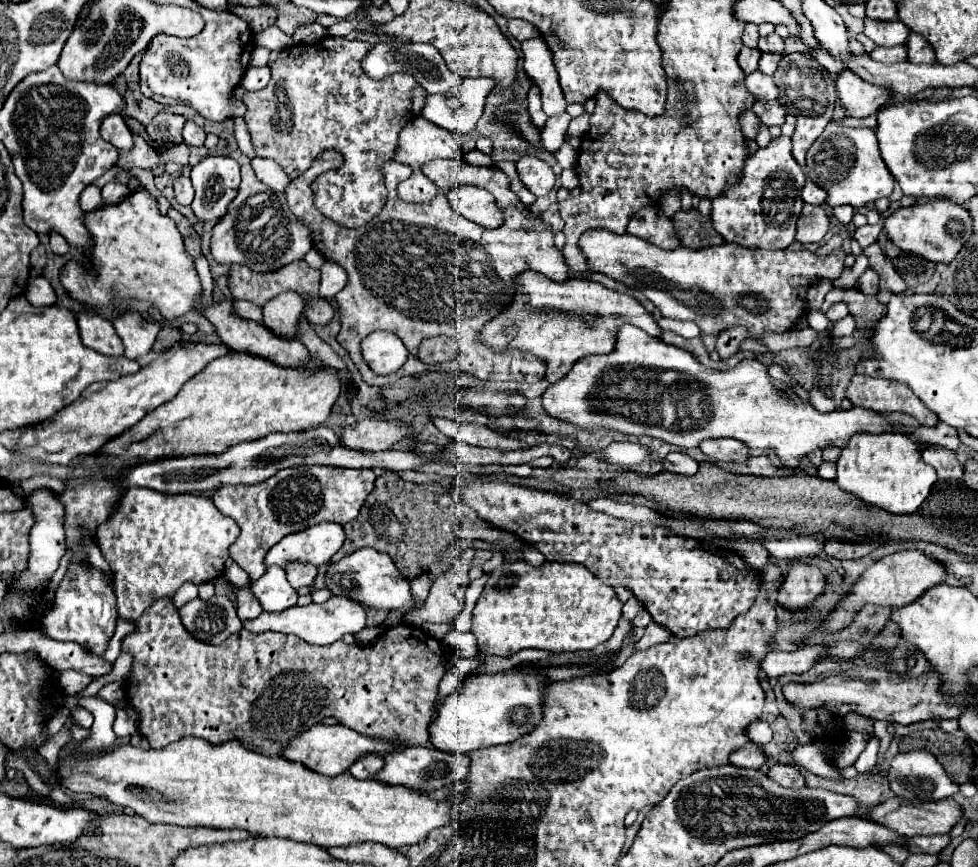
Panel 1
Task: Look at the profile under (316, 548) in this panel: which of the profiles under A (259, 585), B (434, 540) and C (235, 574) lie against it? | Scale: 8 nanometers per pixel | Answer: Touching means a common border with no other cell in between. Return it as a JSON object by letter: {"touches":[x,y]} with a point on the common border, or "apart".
{"A":{"touches":[277,565]},"B":{"touches":[341,544]},"C":"apart"}

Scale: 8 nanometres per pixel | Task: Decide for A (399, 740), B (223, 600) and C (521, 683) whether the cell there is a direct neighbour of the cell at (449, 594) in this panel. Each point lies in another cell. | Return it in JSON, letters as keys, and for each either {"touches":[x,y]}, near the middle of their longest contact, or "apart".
{"A":{"touches":[411,626]},"B":"apart","C":"apart"}

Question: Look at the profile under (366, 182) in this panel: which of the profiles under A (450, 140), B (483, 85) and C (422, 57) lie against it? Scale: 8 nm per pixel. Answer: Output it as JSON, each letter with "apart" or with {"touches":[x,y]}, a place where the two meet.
{"A":{"touches":[399,132]},"B":{"touches":[422,105]},"C":{"touches":[390,74]}}

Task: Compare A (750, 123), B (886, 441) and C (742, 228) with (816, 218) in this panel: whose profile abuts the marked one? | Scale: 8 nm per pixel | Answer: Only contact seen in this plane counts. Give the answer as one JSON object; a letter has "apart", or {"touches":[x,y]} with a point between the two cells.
{"A":"apart","B":"apart","C":{"touches":[797,220]}}

